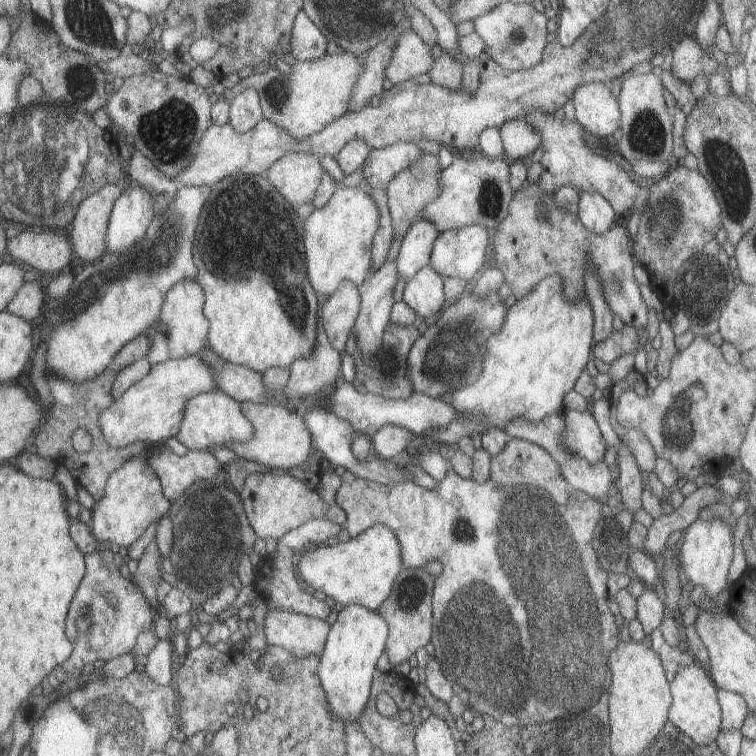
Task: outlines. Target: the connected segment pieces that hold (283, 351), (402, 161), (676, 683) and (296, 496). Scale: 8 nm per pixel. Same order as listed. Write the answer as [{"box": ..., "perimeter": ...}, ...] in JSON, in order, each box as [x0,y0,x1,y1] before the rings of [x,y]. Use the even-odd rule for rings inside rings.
[{"box":[197,174,321,372],"perimeter":[[[237,174],[237,176],[229,176],[223,182],[219,182],[217,186],[213,186],[213,194],[211,200],[205,206],[205,216],[199,222],[199,232],[197,232],[197,266],[201,268],[201,276],[199,276],[199,284],[205,286],[207,292],[207,306],[205,306],[205,314],[209,316],[213,328],[211,328],[211,344],[209,348],[213,348],[215,352],[219,352],[223,356],[225,362],[233,362],[233,364],[241,364],[259,372],[267,372],[269,368],[291,368],[297,360],[309,360],[309,356],[313,356],[313,352],[317,350],[319,344],[319,316],[321,316],[321,294],[315,288],[313,280],[311,280],[311,264],[307,264],[307,246],[305,246],[305,220],[297,214],[295,206],[279,192],[279,188],[275,188],[275,184],[269,180],[269,176],[253,176],[253,174]]]},{"box":[363,142,421,190],"perimeter":[[[395,142],[387,148],[371,150],[363,168],[363,184],[373,190],[383,190],[393,176],[405,170],[413,160],[421,156],[421,148],[413,142]]]},{"box":[669,662,723,746],"perimeter":[[[693,662],[691,666],[679,668],[671,680],[673,702],[669,706],[669,722],[675,724],[675,728],[679,728],[683,734],[687,734],[697,746],[707,746],[707,744],[715,742],[719,732],[723,730],[723,724],[721,724],[723,710],[721,710],[717,692],[719,692],[719,688],[711,680],[709,672],[697,662]]]},{"box":[243,470,349,540],"perimeter":[[[267,470],[267,472],[251,474],[245,480],[243,502],[247,506],[253,528],[257,530],[259,538],[263,538],[263,540],[271,540],[271,538],[281,540],[283,536],[287,536],[295,528],[301,528],[309,520],[317,520],[317,518],[333,520],[343,526],[347,526],[347,522],[349,522],[349,512],[343,506],[339,506],[337,502],[329,504],[317,490],[309,488],[309,484],[295,478],[293,472]]]}]

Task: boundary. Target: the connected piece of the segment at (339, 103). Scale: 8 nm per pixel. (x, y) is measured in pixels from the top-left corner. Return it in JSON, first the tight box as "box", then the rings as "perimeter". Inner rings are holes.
{"box":[243,54,363,138],"perimeter":[[[329,54],[321,60],[295,60],[293,72],[287,74],[271,64],[265,74],[255,74],[243,80],[243,86],[253,86],[263,96],[267,120],[281,124],[297,138],[309,138],[325,132],[333,122],[349,114],[353,108],[353,88],[363,72],[363,56],[355,54]]]}

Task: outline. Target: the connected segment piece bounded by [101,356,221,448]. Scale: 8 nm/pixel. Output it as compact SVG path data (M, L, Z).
M191 356L187 360L169 360L165 364L157 364L153 372L133 386L125 398L121 398L115 406L111 406L103 418L103 430L109 442L115 448L127 448L145 440L149 444L165 442L169 438L177 438L187 420L189 402L201 394L215 394L221 390L221 378L217 368L207 362L203 356Z

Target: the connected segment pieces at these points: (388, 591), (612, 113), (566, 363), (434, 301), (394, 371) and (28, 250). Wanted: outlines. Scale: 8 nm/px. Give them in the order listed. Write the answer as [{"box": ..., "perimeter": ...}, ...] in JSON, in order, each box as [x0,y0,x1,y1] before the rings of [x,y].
[{"box":[303,524,405,612],"perimeter":[[[375,524],[349,542],[339,542],[337,546],[313,546],[303,554],[305,582],[343,606],[363,604],[373,612],[379,610],[381,604],[393,594],[397,576],[403,572],[403,568],[405,560],[401,556],[401,542],[397,534],[385,524]]]},{"box":[571,82,621,138],"perimeter":[[[591,82],[579,86],[571,104],[575,106],[575,116],[577,122],[583,124],[583,130],[599,138],[607,138],[621,124],[621,106],[611,94],[609,84]]]},{"box":[423,274,595,444],"perimeter":[[[561,274],[545,276],[527,296],[509,308],[503,328],[487,340],[485,370],[479,380],[449,394],[451,408],[463,420],[423,436],[439,444],[455,444],[463,436],[477,440],[485,428],[505,428],[509,420],[523,418],[539,422],[547,414],[563,412],[565,394],[575,388],[577,378],[591,360],[593,334],[595,314],[585,290],[581,300],[573,302],[565,294]]]},{"box":[401,266,447,322],"perimeter":[[[425,266],[409,282],[405,282],[401,298],[419,316],[431,322],[431,318],[437,316],[437,312],[441,312],[441,308],[445,308],[447,304],[443,280],[445,278],[435,272],[435,268]]]},{"box":[353,322,421,400],"perimeter":[[[387,322],[387,326],[383,328],[383,336],[381,336],[381,356],[365,358],[361,348],[353,348],[353,362],[355,362],[353,386],[355,386],[355,390],[363,392],[363,394],[383,396],[383,400],[409,398],[415,392],[413,380],[411,380],[411,370],[409,370],[409,354],[419,336],[421,334],[417,332],[417,326],[413,326],[413,324],[403,326],[403,324]]]},{"box":[9,230,75,272],"perimeter":[[[25,230],[11,240],[9,254],[29,268],[37,268],[39,272],[67,272],[71,260],[75,260],[75,248],[71,248],[69,240],[59,236],[57,230]]]}]

